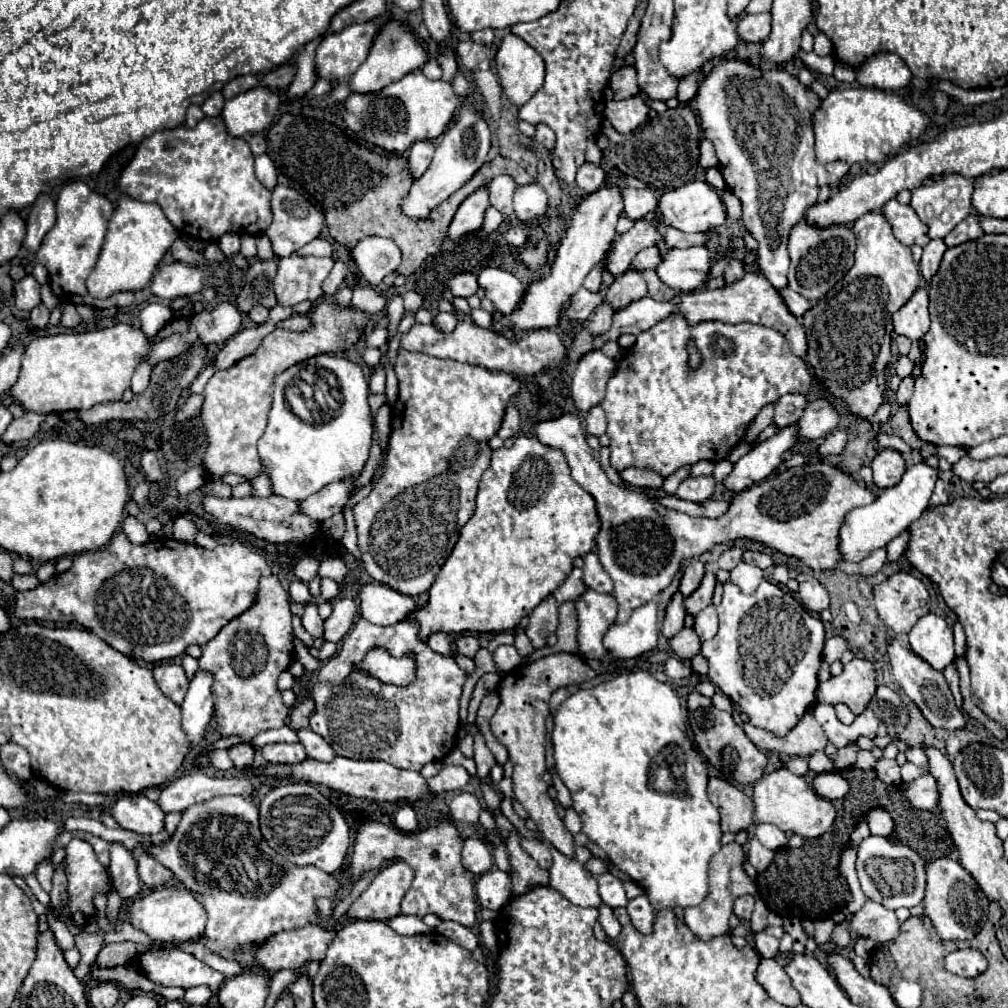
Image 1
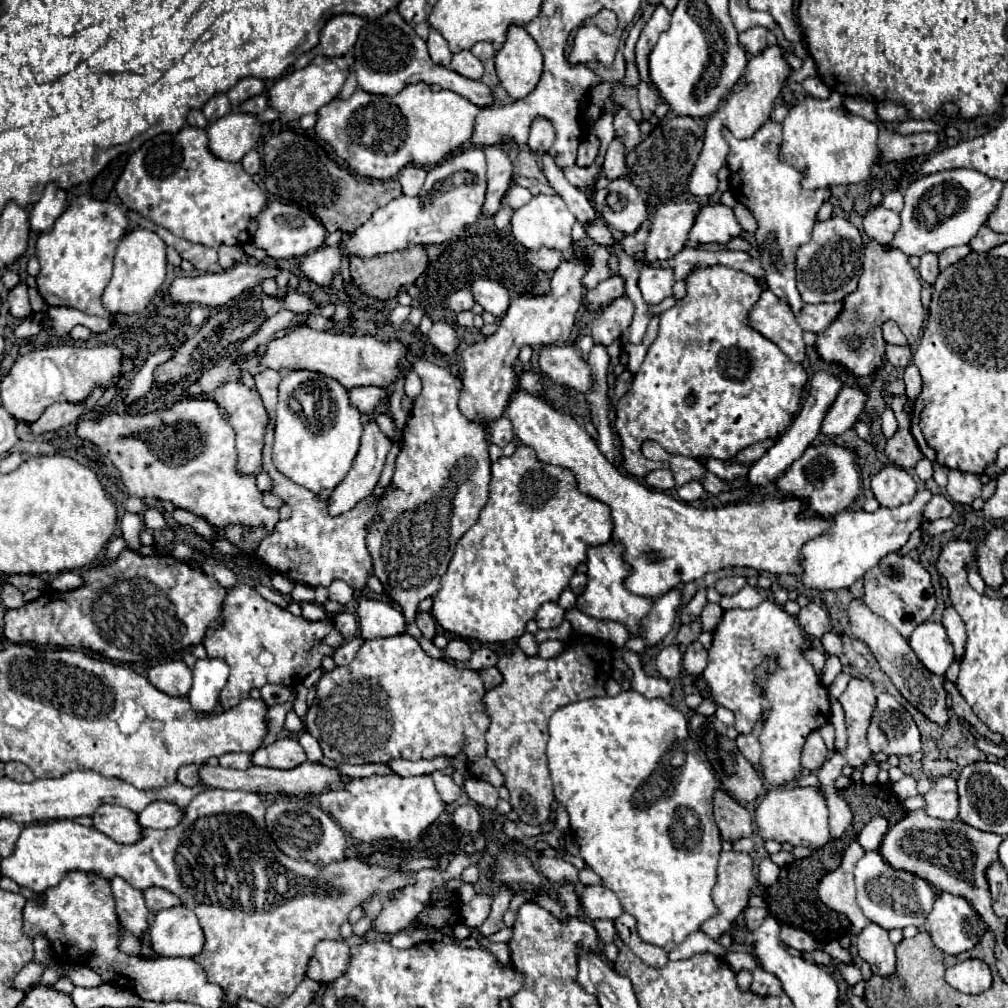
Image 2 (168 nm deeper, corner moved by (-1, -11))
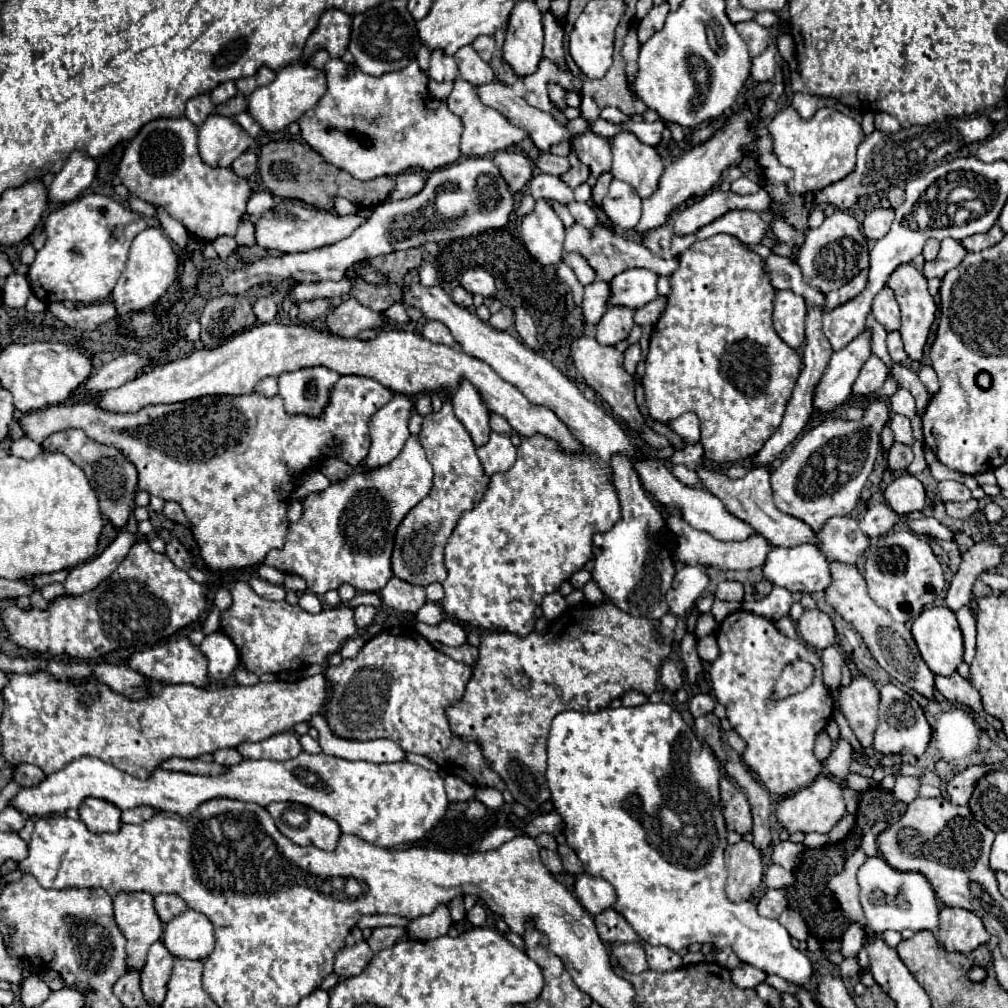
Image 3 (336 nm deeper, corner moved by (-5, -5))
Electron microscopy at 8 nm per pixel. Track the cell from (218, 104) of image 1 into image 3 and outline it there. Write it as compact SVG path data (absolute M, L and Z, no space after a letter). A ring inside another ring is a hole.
M226 81L226 83L220 83L212 93L210 93L210 99L214 105L222 105L224 101L232 99L236 95L236 87L234 87L234 81Z

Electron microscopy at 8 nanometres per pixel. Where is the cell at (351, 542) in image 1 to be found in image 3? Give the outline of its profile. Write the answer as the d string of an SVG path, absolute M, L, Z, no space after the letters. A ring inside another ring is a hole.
M392 577L380 591L382 601L396 613L416 613L426 603L426 589Z

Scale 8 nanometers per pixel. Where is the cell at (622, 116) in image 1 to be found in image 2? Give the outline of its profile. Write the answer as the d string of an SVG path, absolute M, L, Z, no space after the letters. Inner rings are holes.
M614 139L610 145L608 145L608 151L606 151L606 157L604 157L604 165L602 165L602 175L612 181L612 179L618 179L626 173L626 167L624 167L624 145Z

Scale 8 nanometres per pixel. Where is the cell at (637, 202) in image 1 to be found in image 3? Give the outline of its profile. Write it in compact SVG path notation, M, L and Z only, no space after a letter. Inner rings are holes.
M614 179L606 197L602 199L602 209L608 219L620 229L634 229L642 215L642 199L634 191L632 185Z

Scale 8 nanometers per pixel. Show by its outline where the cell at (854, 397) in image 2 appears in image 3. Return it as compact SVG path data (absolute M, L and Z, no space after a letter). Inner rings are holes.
M870 355L870 359L860 369L858 379L854 381L852 393L858 397L870 397L884 385L886 375L888 375L888 367L876 355Z

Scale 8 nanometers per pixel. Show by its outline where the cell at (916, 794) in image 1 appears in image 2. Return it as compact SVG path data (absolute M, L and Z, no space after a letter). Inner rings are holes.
M940 777L934 787L924 795L926 813L936 819L956 819L958 817L958 791L954 777Z

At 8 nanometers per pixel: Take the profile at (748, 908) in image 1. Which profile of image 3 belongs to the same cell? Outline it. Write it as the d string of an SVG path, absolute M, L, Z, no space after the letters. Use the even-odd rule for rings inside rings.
M782 889L766 891L762 895L762 899L758 901L758 915L762 915L762 917L776 919L784 909L786 909L786 895Z

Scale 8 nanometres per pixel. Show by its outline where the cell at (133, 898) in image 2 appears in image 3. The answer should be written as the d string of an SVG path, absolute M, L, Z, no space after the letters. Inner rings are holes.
M118 893L114 897L116 923L126 937L128 967L142 969L148 947L160 939L162 921L158 919L150 893Z

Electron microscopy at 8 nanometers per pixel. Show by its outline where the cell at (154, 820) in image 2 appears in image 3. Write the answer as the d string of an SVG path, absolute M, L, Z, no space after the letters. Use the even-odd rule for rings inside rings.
M136 807L136 809L128 809L122 813L122 823L144 823L148 819L152 819L158 813L158 809L154 807Z

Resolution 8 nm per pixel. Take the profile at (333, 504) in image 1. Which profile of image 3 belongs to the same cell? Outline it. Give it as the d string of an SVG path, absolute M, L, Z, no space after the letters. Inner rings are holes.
M394 395L370 419L370 451L362 463L362 473L388 465L404 447L408 433L408 417L412 415L412 401L404 395Z

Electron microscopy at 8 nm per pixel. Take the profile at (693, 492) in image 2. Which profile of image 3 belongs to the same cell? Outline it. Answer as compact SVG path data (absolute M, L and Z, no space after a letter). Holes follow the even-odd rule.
M684 465L672 467L672 473L674 473L674 477L678 477L678 479L680 479L684 485L688 485L688 487L694 487L694 485L700 481L700 479L698 479L698 473L686 469Z

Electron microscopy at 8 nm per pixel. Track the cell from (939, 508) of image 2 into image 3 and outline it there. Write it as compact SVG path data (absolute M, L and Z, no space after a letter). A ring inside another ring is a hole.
M970 499L970 501L964 501L964 503L958 503L958 501L948 501L946 503L946 513L954 519L968 519L978 507L978 501L976 499Z

